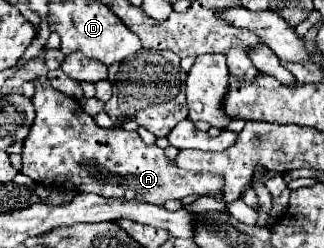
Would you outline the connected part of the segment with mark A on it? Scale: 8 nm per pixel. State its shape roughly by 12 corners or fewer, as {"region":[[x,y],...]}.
{"region":[[53,87],[33,95],[21,173],[163,205],[221,191],[137,131],[103,129]]}

